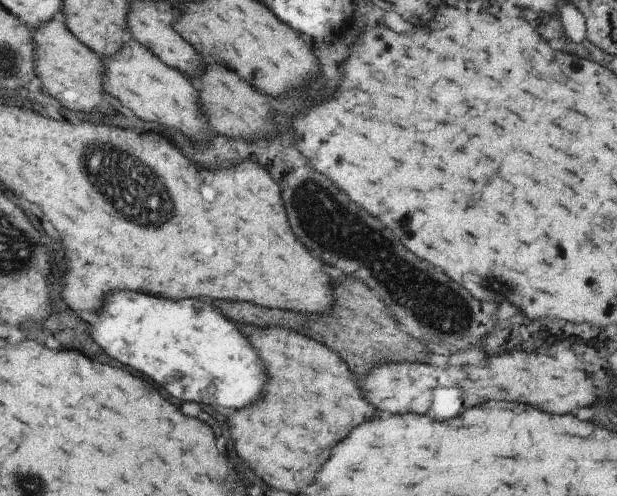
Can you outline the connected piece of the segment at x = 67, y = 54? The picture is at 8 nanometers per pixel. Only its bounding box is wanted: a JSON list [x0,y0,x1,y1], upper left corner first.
[31,17,114,115]

